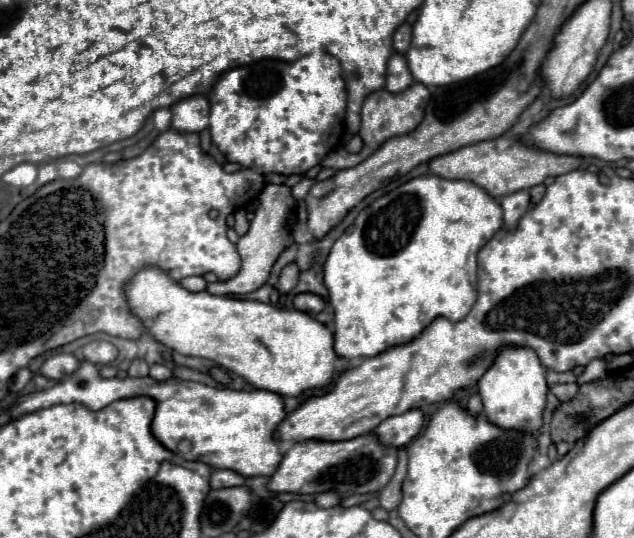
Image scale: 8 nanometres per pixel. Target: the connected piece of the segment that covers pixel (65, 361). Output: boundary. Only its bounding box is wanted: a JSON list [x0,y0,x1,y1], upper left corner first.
[40,354,80,380]

